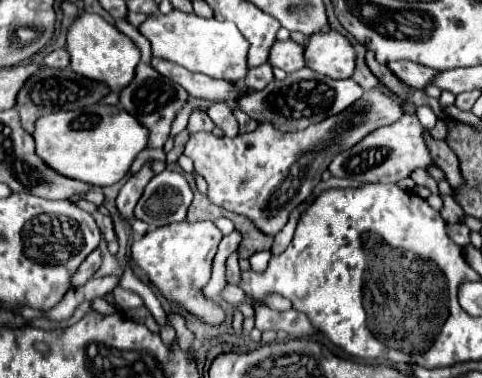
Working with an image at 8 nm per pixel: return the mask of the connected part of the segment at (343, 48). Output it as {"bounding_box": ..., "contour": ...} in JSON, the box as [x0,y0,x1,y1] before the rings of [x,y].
{"bounding_box":[304,30,354,78],"contour":[[[336,30],[312,34],[304,46],[306,68],[328,78],[350,78],[354,70],[354,48]]]}

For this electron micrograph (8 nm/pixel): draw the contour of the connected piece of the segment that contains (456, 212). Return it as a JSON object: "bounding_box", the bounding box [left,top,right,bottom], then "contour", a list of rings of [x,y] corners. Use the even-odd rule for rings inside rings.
{"bounding_box":[440,192,464,222],"contour":[[[440,192],[440,198],[442,198],[442,202],[444,202],[444,208],[442,208],[442,218],[446,220],[446,222],[460,222],[460,216],[464,216],[464,212],[460,210],[460,206],[454,202],[454,198],[452,196],[448,196],[448,194],[444,194],[444,192]]]}

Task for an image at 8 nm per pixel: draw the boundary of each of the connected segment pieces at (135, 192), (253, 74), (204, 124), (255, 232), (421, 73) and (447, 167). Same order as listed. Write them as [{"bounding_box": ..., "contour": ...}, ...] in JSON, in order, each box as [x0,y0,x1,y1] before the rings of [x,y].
[{"bounding_box":[116,160,154,218],"contour":[[[146,160],[146,164],[140,168],[140,172],[132,174],[128,178],[128,182],[122,186],[118,198],[116,198],[116,206],[122,214],[122,218],[130,218],[132,212],[134,212],[134,206],[138,202],[138,198],[142,196],[142,190],[144,186],[150,182],[150,178],[154,176],[154,170],[152,170],[152,160]]]},{"bounding_box":[244,62,274,90],"contour":[[[268,62],[256,66],[256,68],[250,68],[246,78],[244,78],[244,84],[252,90],[264,90],[270,82],[274,80],[274,74],[272,74],[272,66]]]},{"bounding_box":[188,110,214,132],"contour":[[[192,110],[190,122],[188,122],[188,132],[198,132],[198,130],[214,130],[214,122],[210,122],[210,116],[204,110]]]},{"bounding_box":[240,222,274,258],"contour":[[[252,222],[252,230],[240,230],[242,232],[242,244],[240,244],[240,258],[248,258],[250,254],[258,252],[258,250],[270,250],[274,236],[268,236],[264,232],[260,232],[254,222]]]},{"bounding_box":[388,60,438,88],"contour":[[[408,60],[390,62],[388,66],[390,66],[390,70],[394,70],[394,76],[398,76],[398,80],[406,82],[406,86],[410,86],[410,88],[426,86],[438,74],[438,72],[434,72],[422,64],[414,64]]]},{"bounding_box":[426,132,462,188],"contour":[[[426,132],[426,146],[430,146],[430,156],[434,158],[434,162],[446,172],[448,184],[452,188],[462,184],[462,176],[460,176],[460,168],[458,168],[458,158],[456,154],[448,148],[448,144],[444,140],[436,140],[430,138],[430,134]]]}]

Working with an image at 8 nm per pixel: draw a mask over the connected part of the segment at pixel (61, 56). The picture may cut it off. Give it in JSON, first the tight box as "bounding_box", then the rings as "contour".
{"bounding_box":[44,48,70,68],"contour":[[[58,48],[54,52],[50,52],[46,58],[44,58],[44,64],[50,66],[50,68],[68,68],[70,64],[70,56],[64,48]]]}

